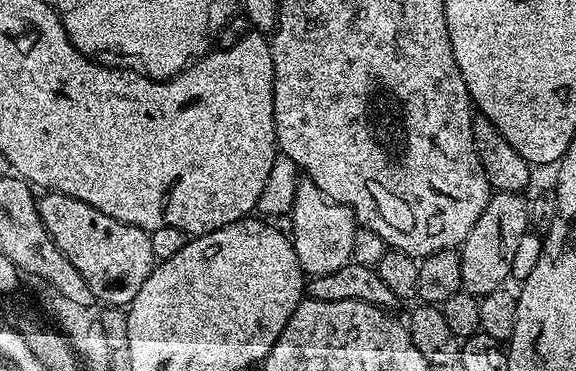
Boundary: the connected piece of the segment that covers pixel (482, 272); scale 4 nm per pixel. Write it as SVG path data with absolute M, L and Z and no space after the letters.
M491 193L484 212L480 212L480 220L472 224L472 232L468 232L460 247L462 290L465 293L481 296L507 285L512 272L512 256L520 245L520 239L531 229L531 203L522 197L521 193Z

